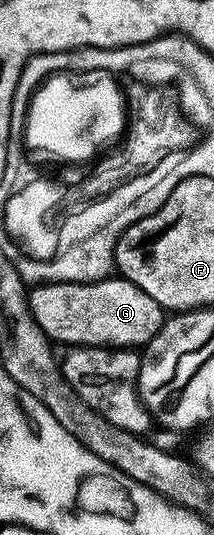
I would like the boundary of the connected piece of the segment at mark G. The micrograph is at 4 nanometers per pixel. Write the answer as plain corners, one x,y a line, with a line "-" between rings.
107,276
97,282
51,282
39,284
30,291
31,311
37,324
52,343
67,342
72,346
101,346
104,348
143,348
159,335
165,321
163,307
128,278

